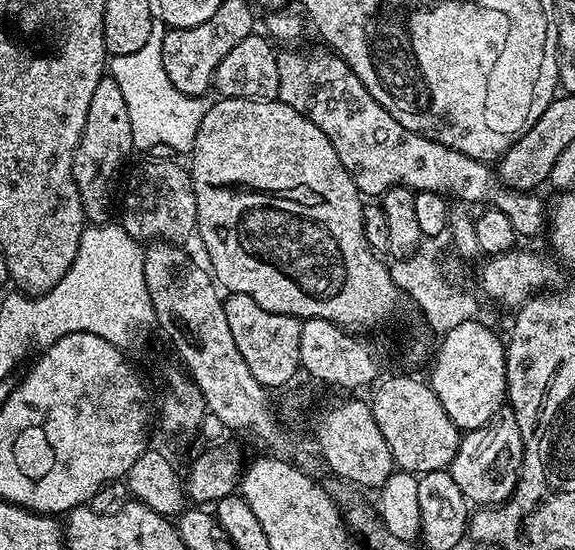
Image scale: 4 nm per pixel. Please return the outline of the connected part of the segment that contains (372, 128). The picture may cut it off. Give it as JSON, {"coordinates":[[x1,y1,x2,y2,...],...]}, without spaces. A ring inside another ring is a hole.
{"coordinates":[[290,46,287,52,278,52,278,99,324,130,328,142,332,142,332,150,336,150,336,158,340,158,363,197,378,198,392,186,402,184,415,192,441,192,467,206,492,202,493,207,499,208,508,222,512,222,519,237,534,236,541,228,543,231,548,208,545,203,542,205,540,197,534,196,538,194,507,188,489,163,460,154,460,150,452,150,400,126,400,122,372,98,364,82,356,78,337,52,325,47,309,52,298,47,302,46]]}

